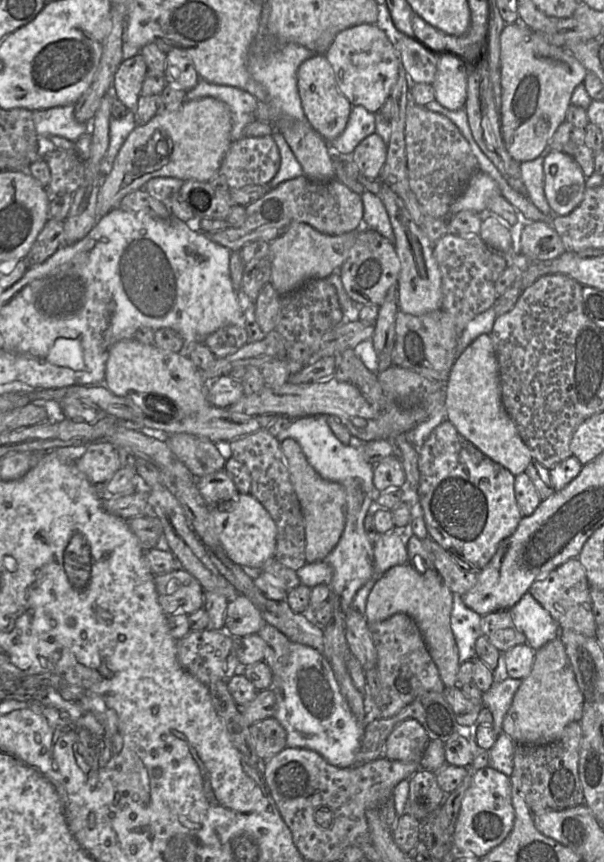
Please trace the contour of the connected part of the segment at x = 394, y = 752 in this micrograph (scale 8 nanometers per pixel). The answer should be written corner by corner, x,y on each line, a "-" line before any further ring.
405,719
388,736
384,756
389,760
419,762
429,740
425,729
416,719

